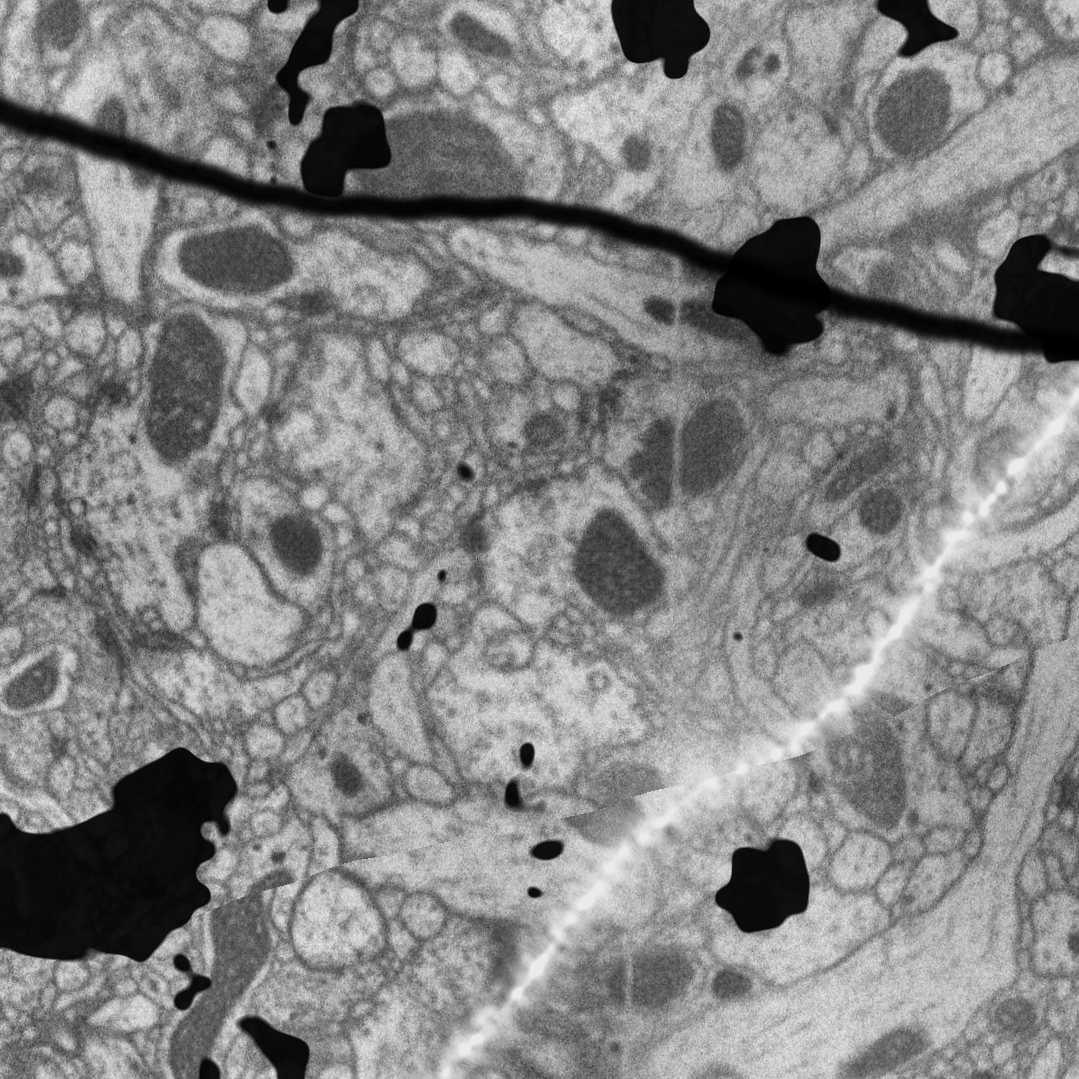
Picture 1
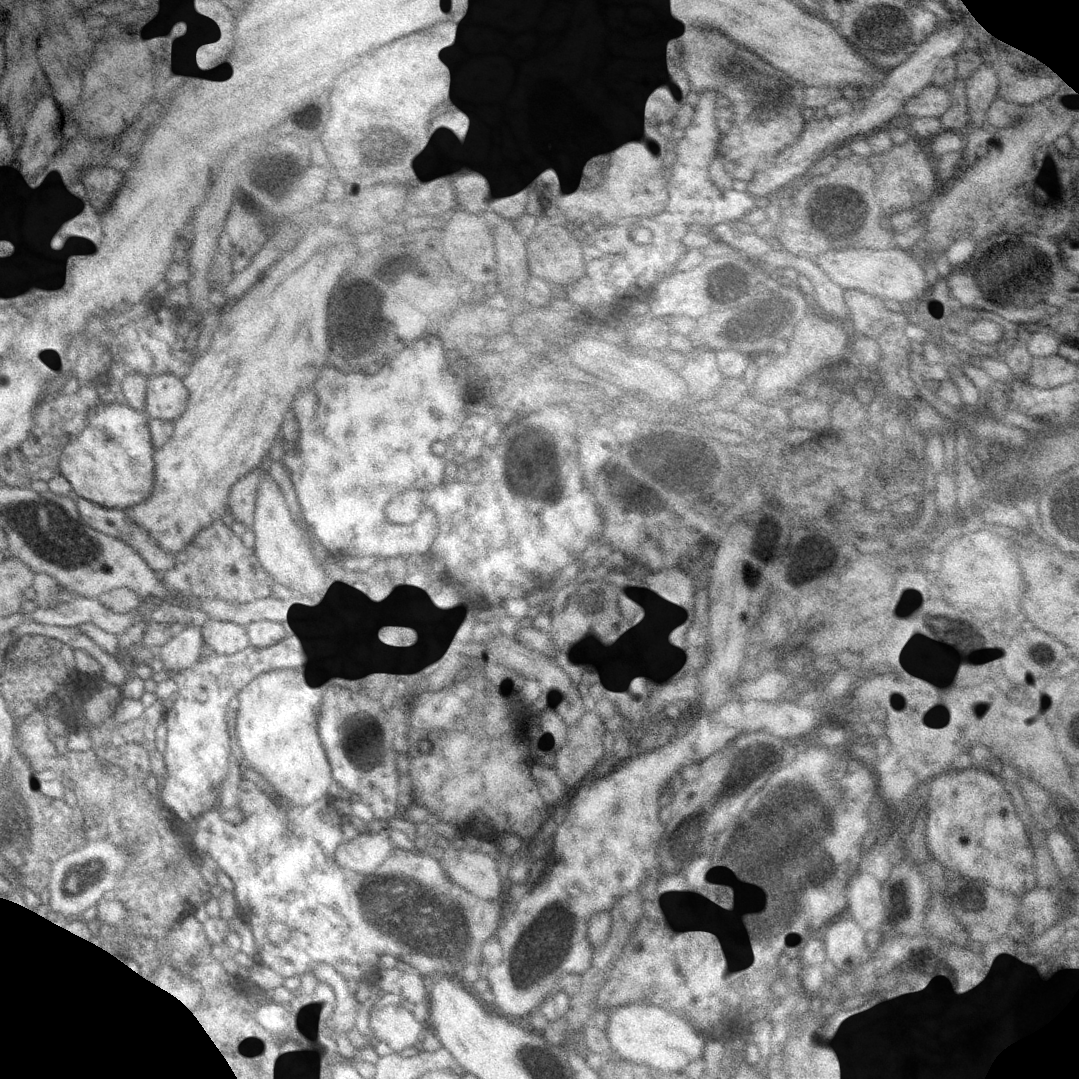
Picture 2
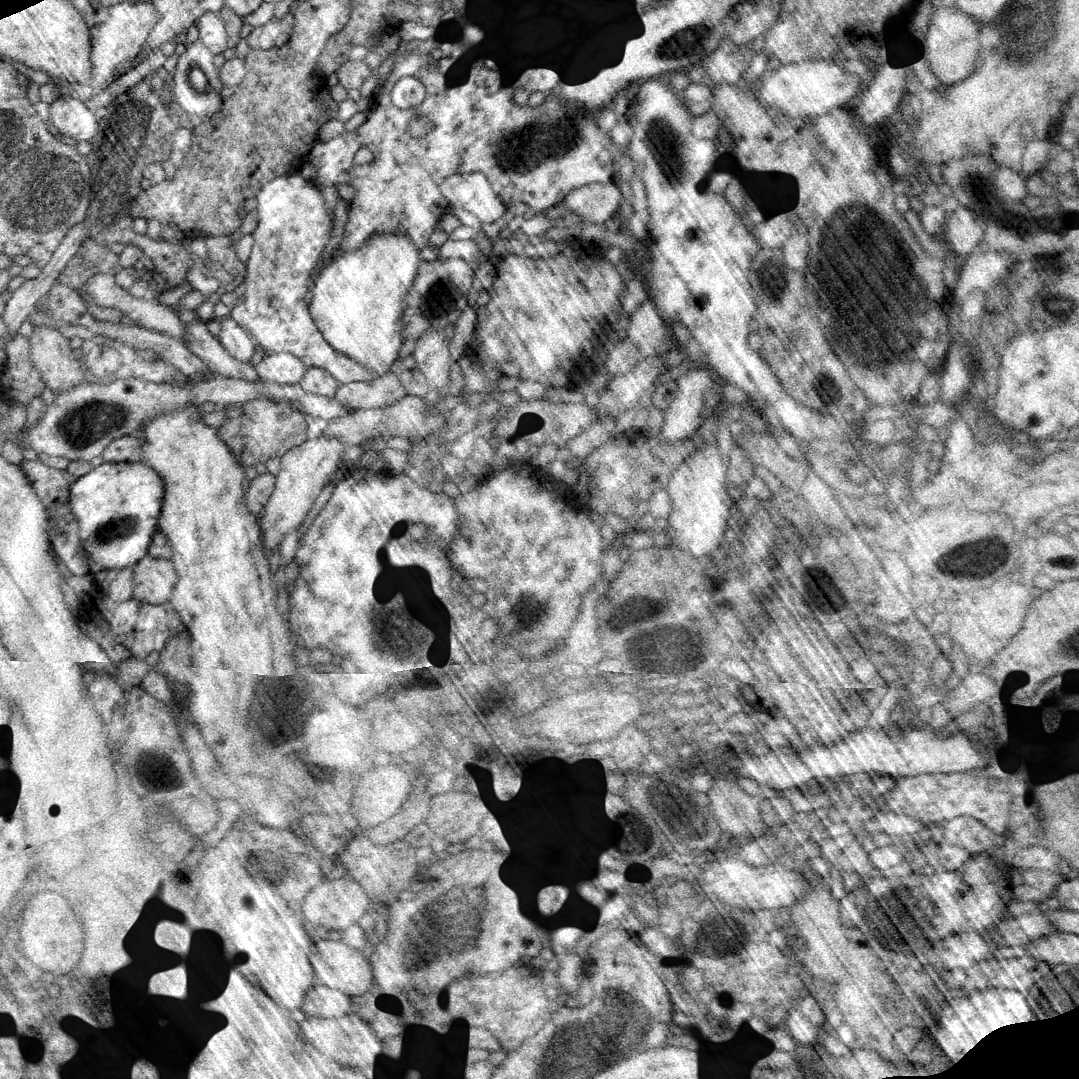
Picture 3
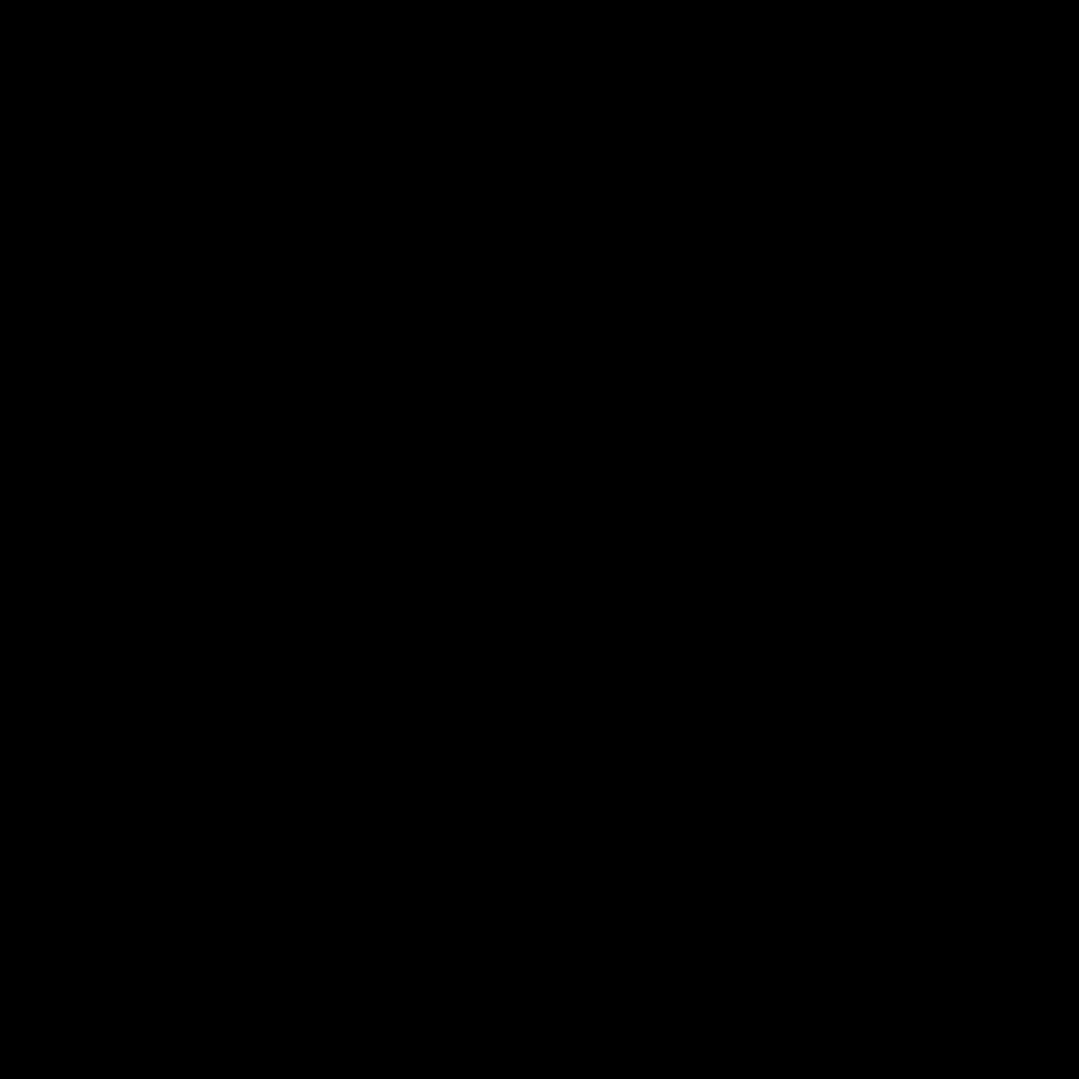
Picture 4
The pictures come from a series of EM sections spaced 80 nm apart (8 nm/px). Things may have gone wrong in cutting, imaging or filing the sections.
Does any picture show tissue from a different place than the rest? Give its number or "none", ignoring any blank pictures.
none

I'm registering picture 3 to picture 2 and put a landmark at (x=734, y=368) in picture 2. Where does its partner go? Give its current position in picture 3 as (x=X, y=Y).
(x=663, y=756)

